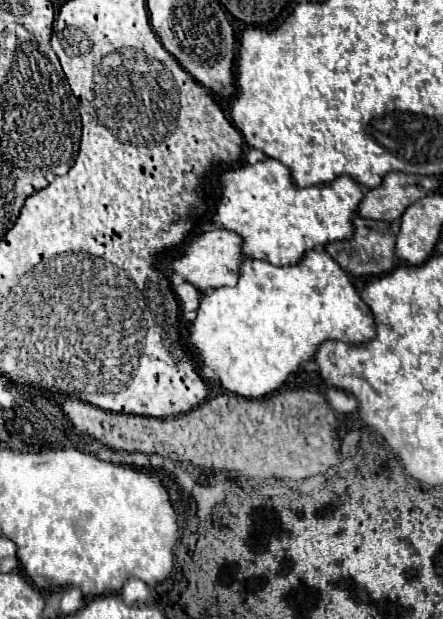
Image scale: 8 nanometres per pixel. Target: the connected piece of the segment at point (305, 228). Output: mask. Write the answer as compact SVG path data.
M261 160L257 164L237 164L229 168L219 170L219 204L213 212L213 222L225 230L237 232L243 238L241 252L247 258L261 258L275 266L291 266L299 262L299 258L317 246L325 246L329 242L337 242L343 238L351 238L353 226L351 216L357 210L357 204L363 198L363 190L357 182L353 182L349 176L339 176L339 188L335 182L331 184L317 184L309 188L295 188L291 184L291 178L287 174L287 168L273 160Z

